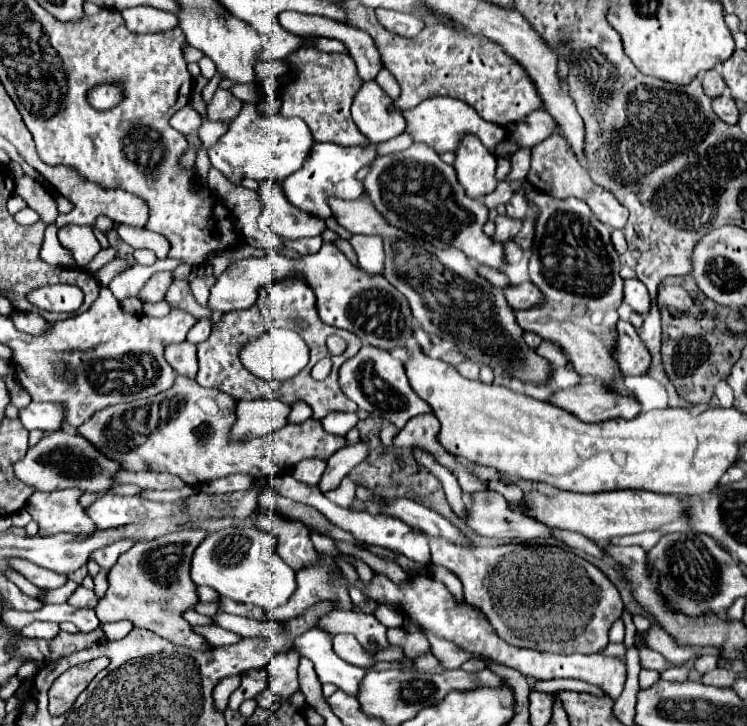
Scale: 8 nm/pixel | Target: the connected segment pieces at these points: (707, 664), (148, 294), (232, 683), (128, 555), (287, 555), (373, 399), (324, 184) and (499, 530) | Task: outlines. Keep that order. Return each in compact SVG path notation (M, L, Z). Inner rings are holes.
M702 656L695 662L695 669L704 675L705 673L717 668L717 661L718 659L715 656Z
M156 272L156 274L146 282L146 286L140 290L138 298L144 300L144 302L164 300L166 290L170 288L170 282L172 282L172 280L174 280L172 272Z
M228 676L214 688L214 704L218 710L226 710L230 694L240 686L240 676Z
M182 530L176 534L166 534L148 542L134 544L124 552L118 562L108 572L108 592L96 606L96 616L100 624L132 620L138 628L148 628L176 644L206 650L208 644L190 630L190 624L180 618L180 612L192 608L198 602L196 586L188 576L190 558L198 544L208 536L208 530Z
M274 512L260 514L256 520L256 528L270 532L278 540L278 554L284 562L294 568L306 568L316 562L316 552L310 540L310 532L302 522L282 518Z
M362 346L362 350L346 360L340 368L340 388L342 392L358 404L358 408L374 414L378 412L380 418L390 420L396 428L404 428L412 416L430 412L430 406L416 396L412 390L404 364L396 360L388 350L380 350L374 346Z
M368 142L366 146L338 146L338 144L316 144L306 160L306 164L292 176L288 176L282 182L282 190L292 206L298 206L298 210L306 214L314 214L322 220L330 218L330 206L328 206L328 196L338 196L338 198L358 198L364 192L364 186L360 180L356 180L356 174L360 168L370 164L376 158L378 144Z
M490 488L472 494L472 508L466 512L466 526L478 536L490 538L532 540L538 536L550 536L550 530L540 522L534 522L534 518L514 514L514 510L506 506L506 498Z

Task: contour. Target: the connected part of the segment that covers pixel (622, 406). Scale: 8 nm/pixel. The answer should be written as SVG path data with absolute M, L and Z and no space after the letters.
M582 382L568 390L558 390L552 394L550 402L582 418L582 422L604 422L616 416L634 418L642 410L638 398L610 394L610 390L602 390L598 382Z

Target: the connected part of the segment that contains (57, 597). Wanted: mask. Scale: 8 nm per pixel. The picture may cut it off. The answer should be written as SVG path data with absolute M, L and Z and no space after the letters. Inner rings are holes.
M68 578L68 582L66 582L62 588L48 590L48 594L46 594L42 600L44 600L44 604L62 604L62 602L66 602L66 600L72 596L72 592L74 592L76 588L78 588L78 584Z

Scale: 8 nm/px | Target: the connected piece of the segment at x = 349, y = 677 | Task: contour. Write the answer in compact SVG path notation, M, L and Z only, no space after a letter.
M310 630L308 634L296 638L293 649L300 656L312 660L318 680L322 684L332 682L346 694L358 696L358 686L364 678L364 670L358 666L350 666L348 662L342 662L330 646L332 638L334 634L322 634L322 630Z

